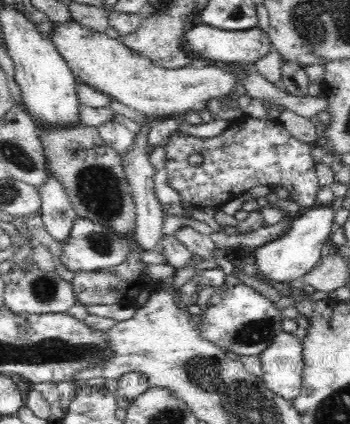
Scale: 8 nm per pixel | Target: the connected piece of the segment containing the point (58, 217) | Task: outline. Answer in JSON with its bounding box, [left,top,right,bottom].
[39,167,78,245]

